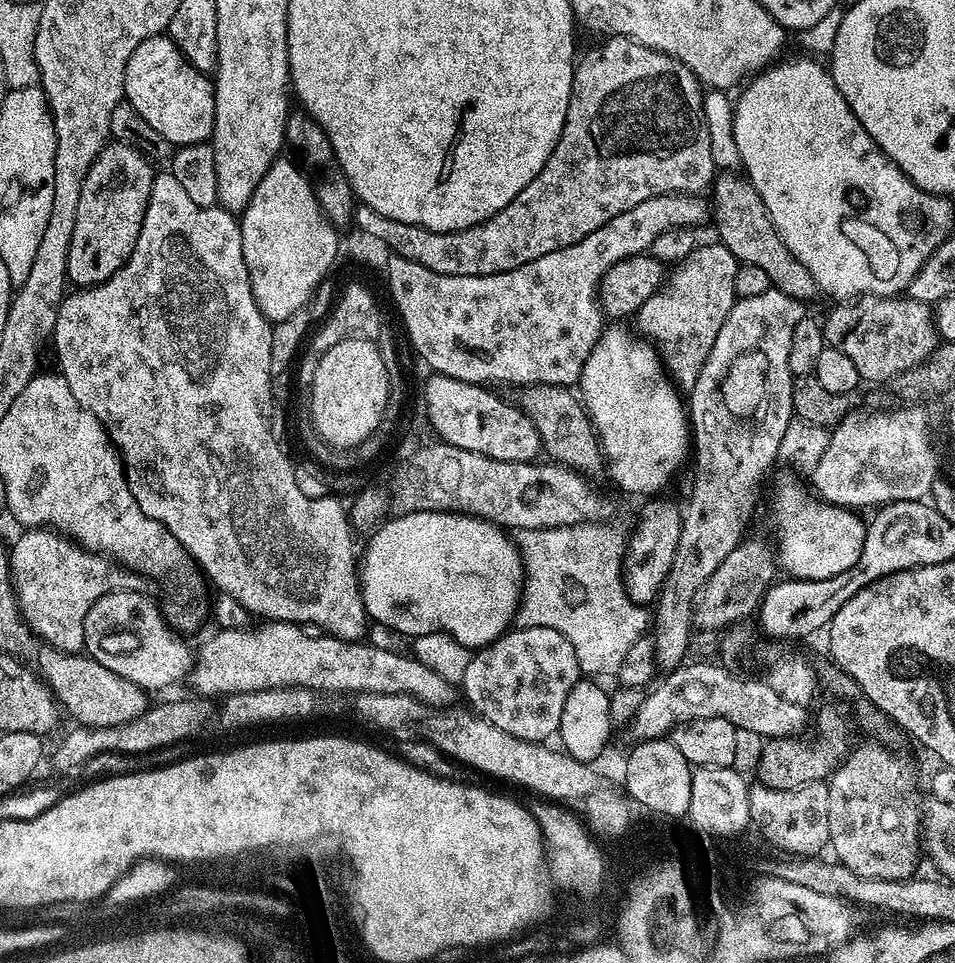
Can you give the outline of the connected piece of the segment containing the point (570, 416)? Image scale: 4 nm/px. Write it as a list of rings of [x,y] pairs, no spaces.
[[[534,384],[521,392],[524,393],[518,399],[519,407],[536,421],[543,451],[549,452],[552,455],[549,457],[555,463],[573,468],[575,472],[583,472],[589,478],[595,477],[595,472],[605,467],[606,457],[593,429],[592,417],[584,407],[581,397],[571,387],[559,388],[549,384]]]

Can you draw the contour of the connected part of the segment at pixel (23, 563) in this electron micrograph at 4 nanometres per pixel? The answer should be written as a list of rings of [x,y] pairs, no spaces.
[[[29,528],[21,531],[21,536],[16,541],[11,541],[10,555],[12,558],[12,582],[16,586],[16,601],[20,603],[20,613],[24,616],[24,623],[40,637],[44,643],[54,646],[63,652],[79,652],[85,651],[84,646],[84,627],[86,626],[86,614],[90,614],[90,610],[94,606],[94,602],[98,602],[100,596],[105,596],[111,592],[144,592],[146,586],[145,577],[140,573],[132,571],[131,568],[125,568],[123,564],[119,564],[117,560],[113,560],[110,556],[105,556],[102,552],[91,552],[88,548],[77,544],[75,540],[50,528]]]

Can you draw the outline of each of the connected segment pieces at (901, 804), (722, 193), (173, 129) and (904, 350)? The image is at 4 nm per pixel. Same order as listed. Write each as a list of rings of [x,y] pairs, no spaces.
[[[871,742],[872,744],[860,744],[851,749],[844,758],[840,767],[828,777],[828,793],[830,794],[830,852],[837,861],[840,861],[856,875],[868,879],[890,879],[890,880],[910,880],[917,875],[916,867],[922,860],[922,808],[920,812],[920,796],[915,792],[916,788],[916,768],[904,756],[895,756],[894,753],[880,742]]]
[[[728,170],[717,175],[710,188],[710,210],[714,220],[716,216],[719,243],[728,247],[730,254],[734,254],[740,264],[760,267],[766,273],[766,278],[770,278],[772,287],[782,294],[790,294],[790,298],[795,300],[811,302],[818,296],[814,274],[810,274],[810,270],[806,270],[806,266],[802,266],[802,262],[790,254],[752,183],[743,175],[735,176],[736,174],[735,171]]]
[[[167,34],[146,38],[126,62],[124,100],[173,146],[212,139],[216,122],[216,85],[190,63]]]
[[[867,294],[851,301],[851,302],[840,302],[828,312],[828,317],[823,317],[822,327],[824,329],[824,339],[827,347],[830,348],[841,348],[847,356],[854,361],[854,366],[858,366],[858,374],[860,375],[861,381],[867,382],[868,380],[872,384],[880,384],[883,380],[886,382],[892,382],[896,376],[903,374],[904,371],[910,370],[912,367],[918,367],[924,363],[925,360],[931,355],[938,345],[938,333],[936,330],[936,321],[934,319],[934,312],[931,307],[927,304],[919,304],[917,300],[911,298],[893,298],[890,296],[869,296]]]

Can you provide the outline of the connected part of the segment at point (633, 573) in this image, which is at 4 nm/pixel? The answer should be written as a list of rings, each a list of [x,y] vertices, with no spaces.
[[[664,498],[649,499],[652,501],[641,510],[640,522],[632,537],[627,537],[624,553],[624,585],[633,602],[645,606],[657,603],[674,562],[674,550],[678,550],[678,540],[682,538],[681,505],[676,505],[672,500],[660,499]]]

